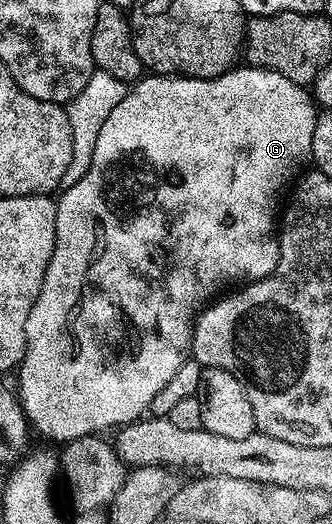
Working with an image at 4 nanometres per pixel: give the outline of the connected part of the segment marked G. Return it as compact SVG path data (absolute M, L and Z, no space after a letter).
M236 66L230 72L221 74L212 80L194 80L188 76L156 76L154 74L147 74L128 87L125 98L121 98L119 105L109 114L109 119L101 125L101 135L97 138L97 146L93 150L93 162L89 166L89 170L85 170L85 178L81 178L81 182L77 182L73 186L62 189L61 195L63 197L58 197L57 200L57 238L55 239L53 258L49 258L49 266L45 270L45 278L41 282L41 290L37 294L37 302L33 302L33 310L29 310L29 318L25 318L27 349L23 355L23 363L17 369L17 375L20 376L17 396L23 405L28 421L34 427L36 424L43 431L51 432L53 439L59 440L58 442L66 442L76 440L82 436L106 433L106 428L113 428L115 430L120 426L136 423L150 409L153 402L153 394L158 394L165 387L165 382L169 382L169 378L173 378L176 370L189 359L191 339L195 333L195 321L204 305L216 294L222 293L232 286L252 284L254 280L263 280L266 276L272 276L275 273L275 267L279 261L279 237L277 235L277 213L281 208L281 200L279 204L279 191L287 183L290 185L304 171L303 163L306 165L310 161L311 147L313 146L313 126L315 125L316 115L316 101L313 99L312 93L304 85L297 82L289 82L289 78L264 68Z

